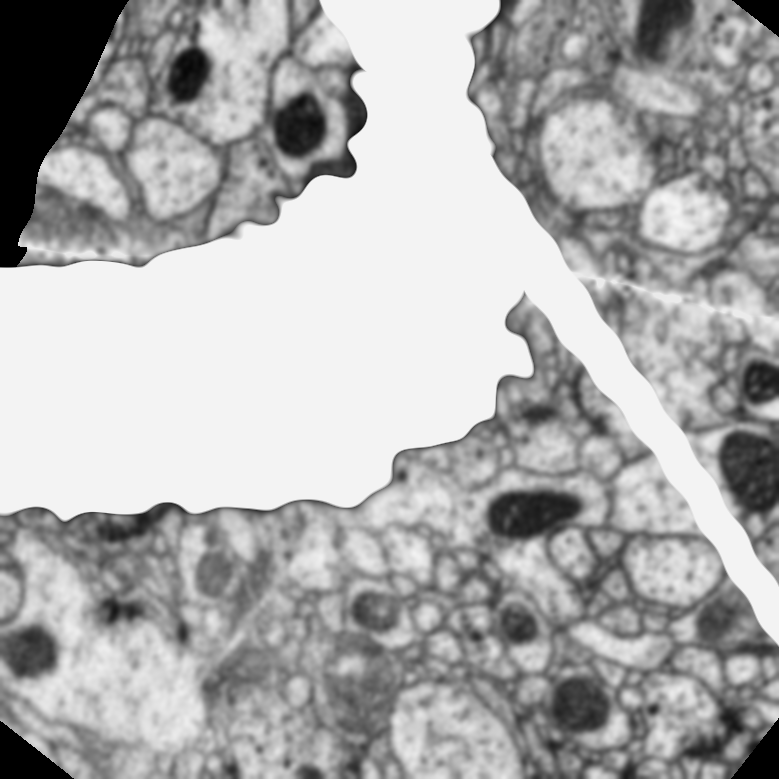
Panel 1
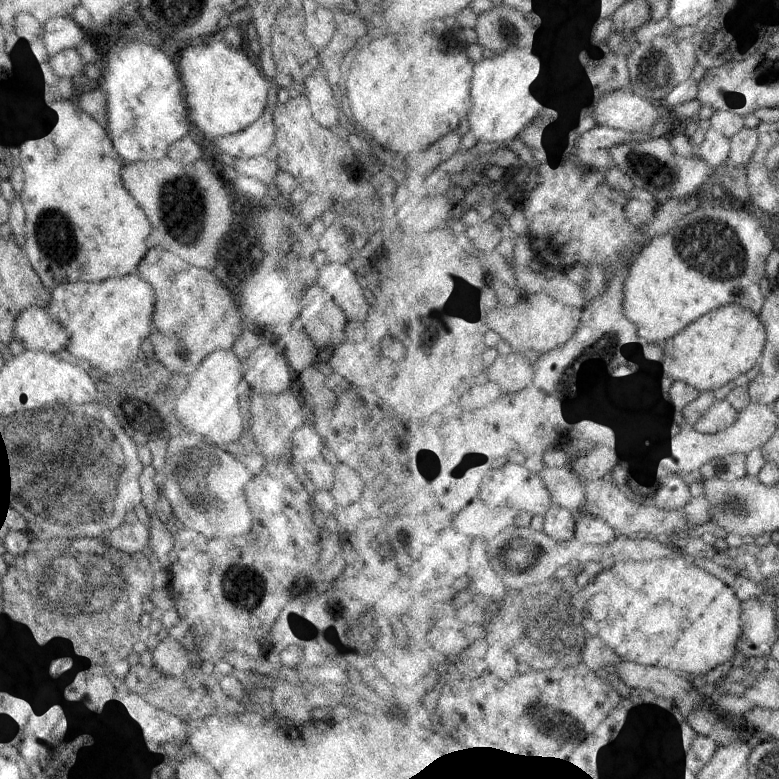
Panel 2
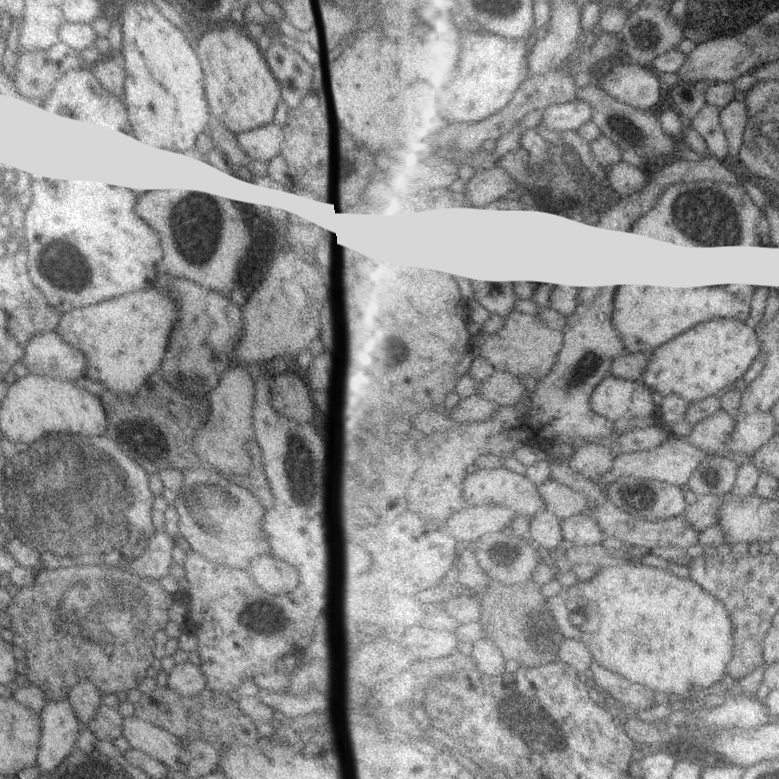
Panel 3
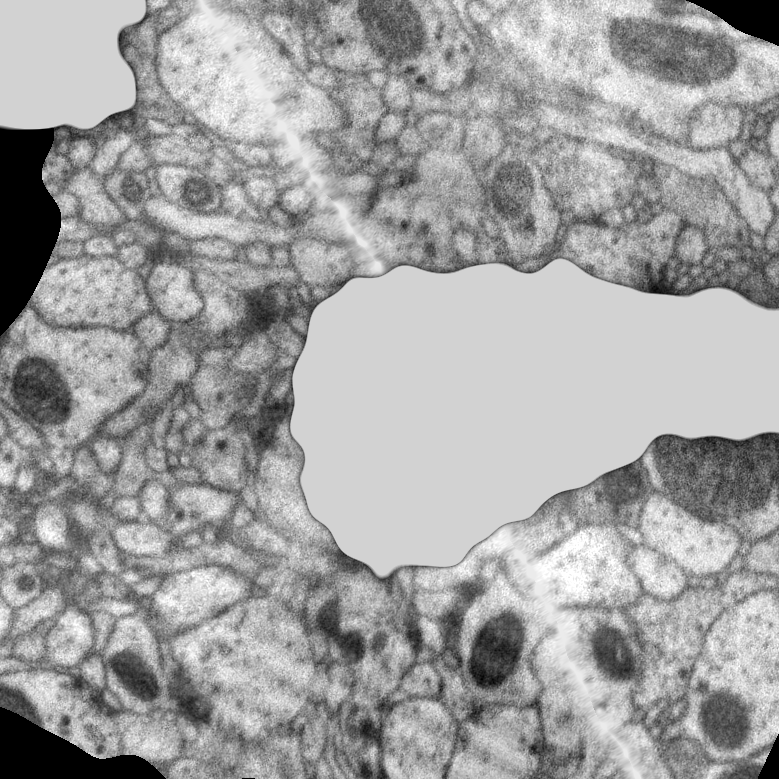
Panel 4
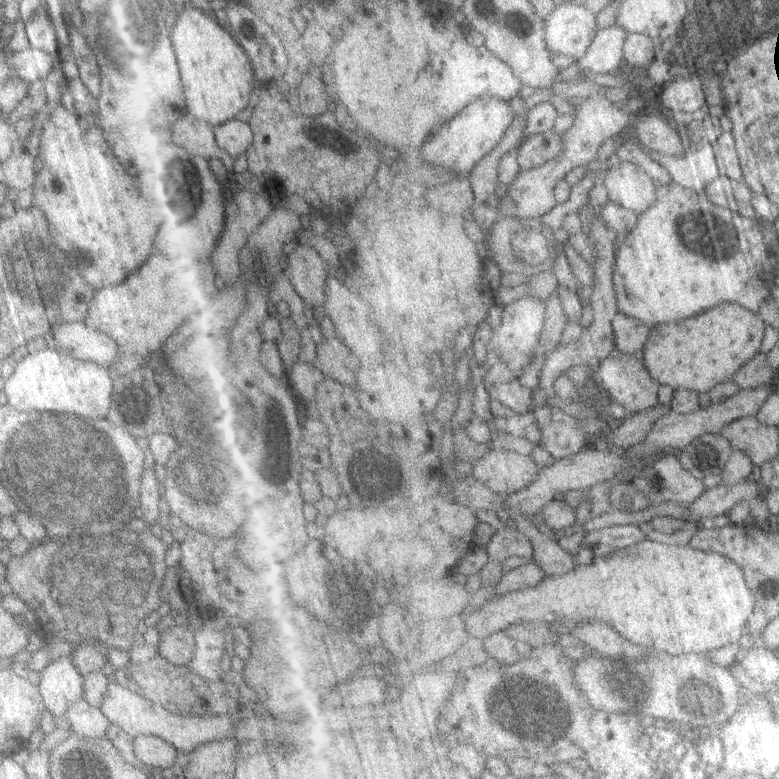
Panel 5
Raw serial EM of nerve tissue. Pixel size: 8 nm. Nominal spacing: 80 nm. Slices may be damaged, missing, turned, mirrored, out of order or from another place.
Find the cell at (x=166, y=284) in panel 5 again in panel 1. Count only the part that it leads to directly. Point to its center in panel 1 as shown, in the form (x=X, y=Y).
(x=176, y=169)

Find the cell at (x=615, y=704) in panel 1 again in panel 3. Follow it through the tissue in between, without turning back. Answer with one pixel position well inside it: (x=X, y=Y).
(x=759, y=521)

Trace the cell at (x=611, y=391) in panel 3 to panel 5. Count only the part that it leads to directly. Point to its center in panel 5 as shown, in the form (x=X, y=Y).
(x=624, y=377)

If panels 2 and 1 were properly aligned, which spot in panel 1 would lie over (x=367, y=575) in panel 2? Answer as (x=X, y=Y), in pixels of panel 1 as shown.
(x=257, y=531)

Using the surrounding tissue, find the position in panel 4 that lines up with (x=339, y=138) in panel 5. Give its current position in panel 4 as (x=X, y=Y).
(x=334, y=637)

